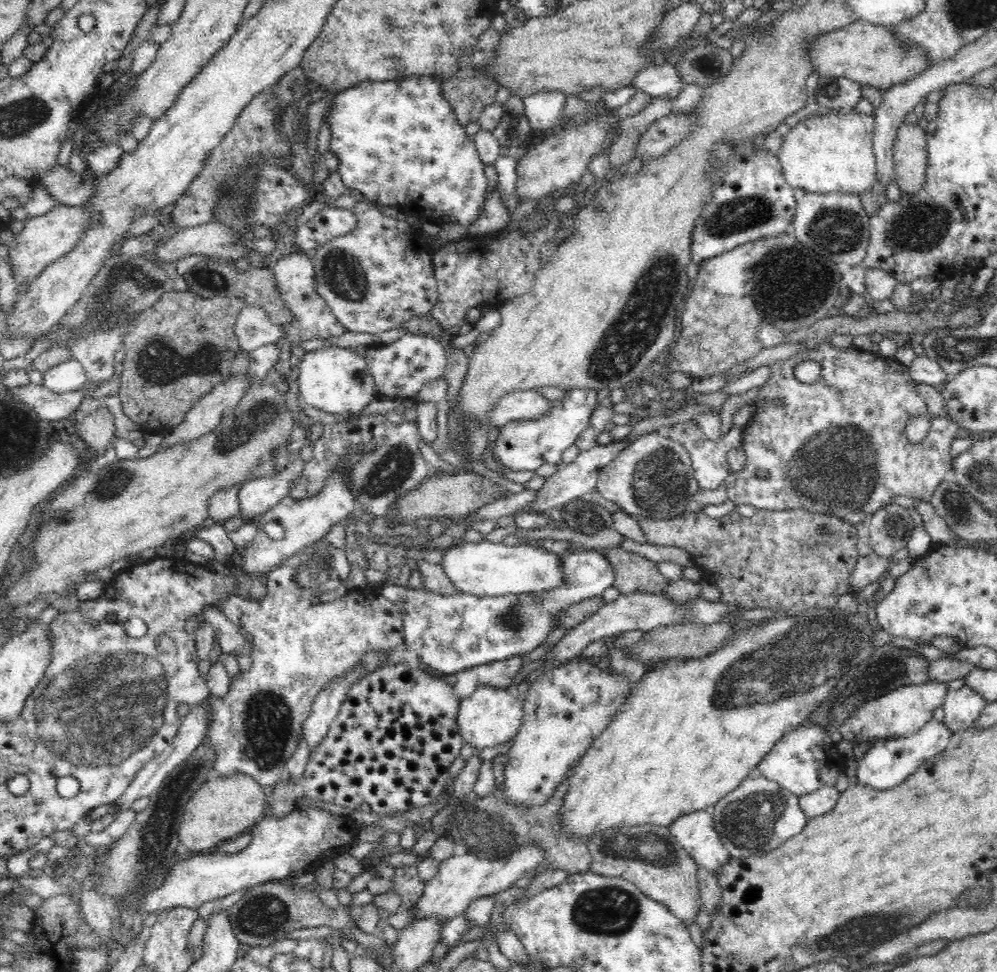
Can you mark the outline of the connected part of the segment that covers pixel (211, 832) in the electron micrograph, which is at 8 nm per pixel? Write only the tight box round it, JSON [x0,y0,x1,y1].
[179,776,265,853]

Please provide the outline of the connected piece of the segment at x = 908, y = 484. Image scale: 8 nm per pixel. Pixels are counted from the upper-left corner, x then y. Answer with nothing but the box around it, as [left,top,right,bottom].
[723,339,960,526]

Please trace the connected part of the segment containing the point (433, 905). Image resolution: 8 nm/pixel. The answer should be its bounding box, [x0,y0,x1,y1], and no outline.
[412,844,545,921]

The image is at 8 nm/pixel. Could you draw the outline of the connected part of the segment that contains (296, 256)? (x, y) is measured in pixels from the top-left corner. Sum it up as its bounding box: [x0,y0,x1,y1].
[270,251,347,346]

